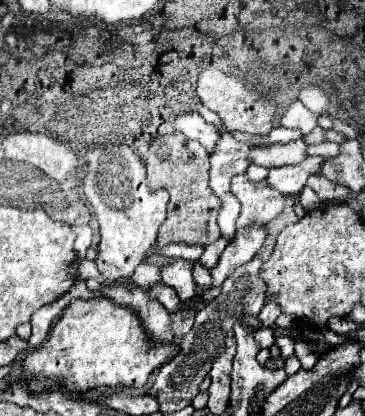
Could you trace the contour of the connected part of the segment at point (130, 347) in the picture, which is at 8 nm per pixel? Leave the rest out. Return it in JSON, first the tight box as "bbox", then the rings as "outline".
{"bbox":[24,297,176,393],"outline":[[[108,297],[72,301],[62,317],[52,325],[48,339],[24,355],[24,369],[40,369],[36,383],[60,383],[70,393],[86,393],[98,387],[142,389],[148,375],[176,355],[174,343],[144,343],[140,319],[132,309],[114,305]]]}

